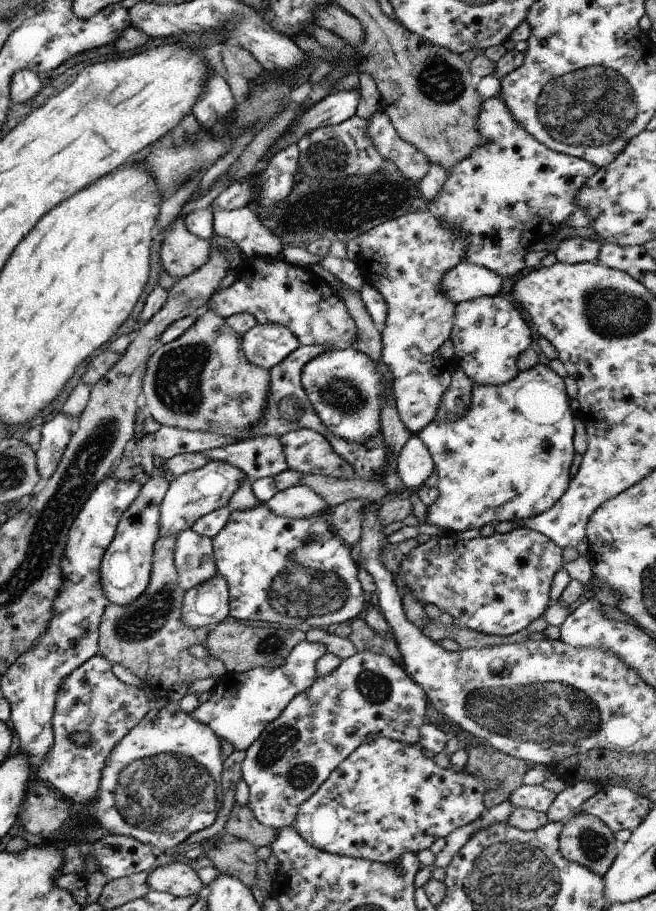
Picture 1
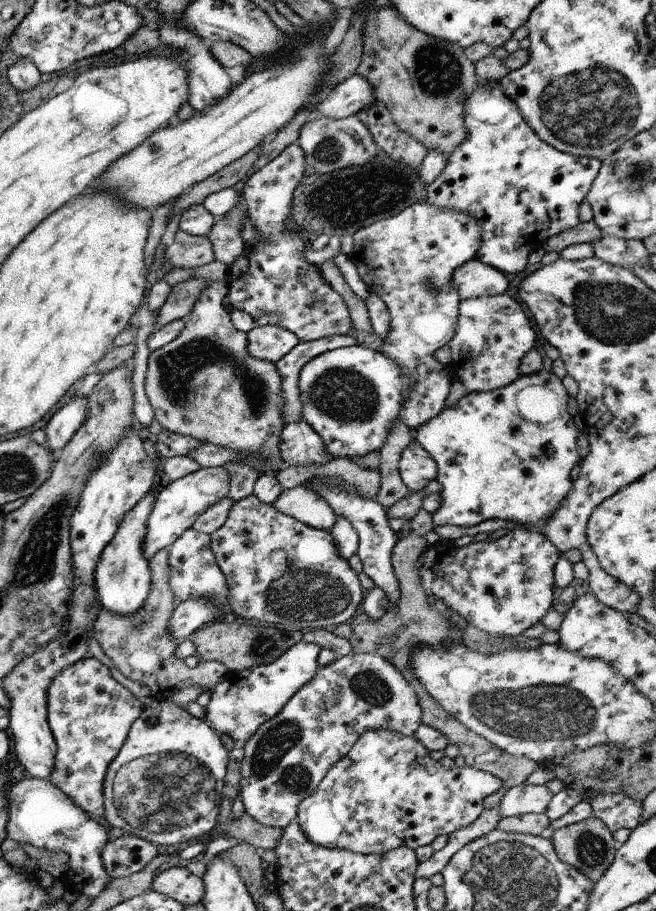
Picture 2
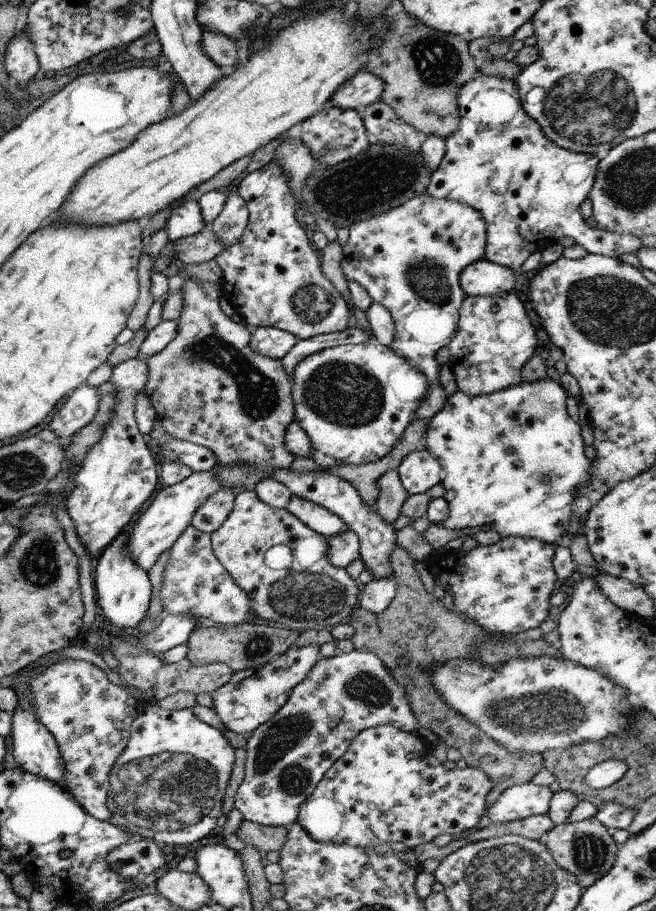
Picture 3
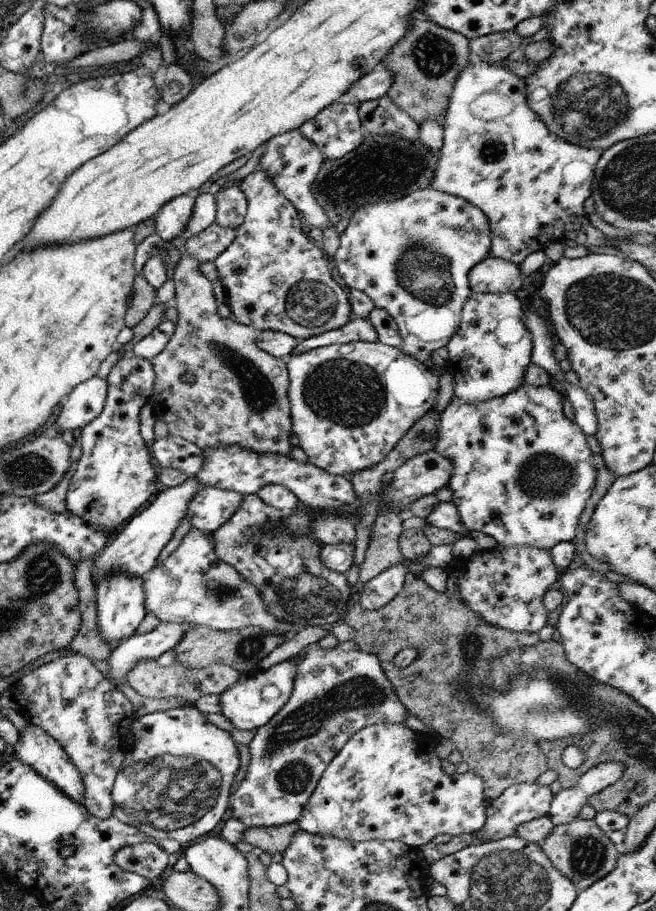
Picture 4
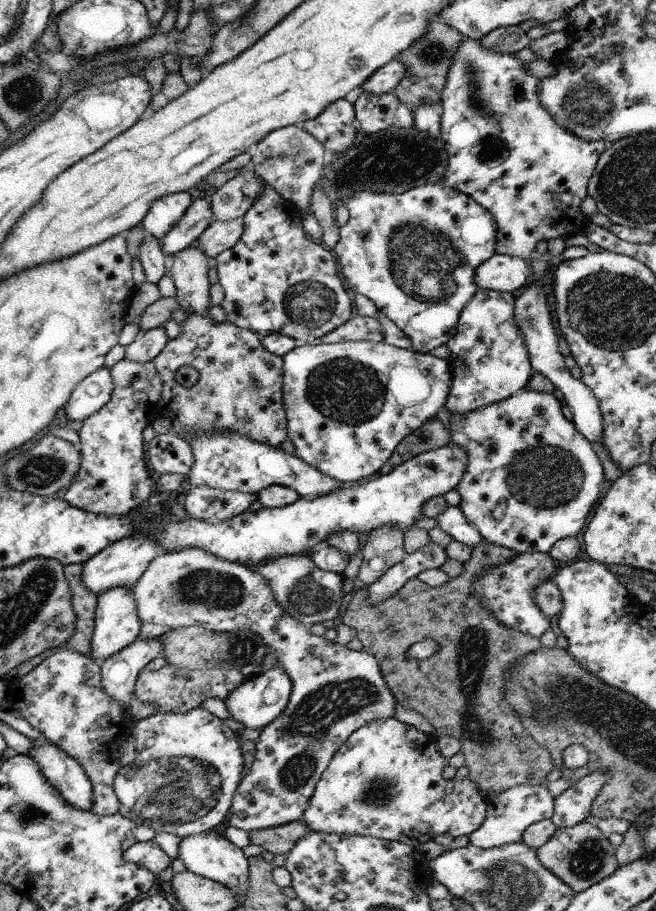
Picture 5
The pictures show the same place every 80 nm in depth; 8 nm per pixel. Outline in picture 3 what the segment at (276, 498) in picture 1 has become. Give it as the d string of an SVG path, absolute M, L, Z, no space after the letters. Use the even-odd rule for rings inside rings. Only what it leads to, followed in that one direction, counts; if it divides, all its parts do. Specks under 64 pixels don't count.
M291 495L284 510L293 514L304 526L327 540L331 536L349 529L341 518L334 516L329 510L325 510L309 500L301 500L297 496Z

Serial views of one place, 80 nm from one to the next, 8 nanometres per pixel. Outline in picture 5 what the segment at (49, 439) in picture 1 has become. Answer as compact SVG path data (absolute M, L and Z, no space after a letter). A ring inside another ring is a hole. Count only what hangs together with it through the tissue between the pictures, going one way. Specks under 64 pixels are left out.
M102 365L76 385L64 406L65 419L82 422L104 406L111 396L110 369Z

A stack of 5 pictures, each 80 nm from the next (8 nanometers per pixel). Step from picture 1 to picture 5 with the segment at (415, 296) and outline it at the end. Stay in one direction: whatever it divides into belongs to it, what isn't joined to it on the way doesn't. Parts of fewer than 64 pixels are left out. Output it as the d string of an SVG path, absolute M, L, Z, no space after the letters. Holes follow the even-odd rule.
M439 182L426 183L401 194L357 190L353 196L345 200L349 218L338 228L338 240L332 249L345 285L352 293L371 300L376 311L387 316L409 338L411 351L426 354L432 348L446 345L453 337L461 310L477 290L473 282L475 268L495 253L497 226L491 212Z

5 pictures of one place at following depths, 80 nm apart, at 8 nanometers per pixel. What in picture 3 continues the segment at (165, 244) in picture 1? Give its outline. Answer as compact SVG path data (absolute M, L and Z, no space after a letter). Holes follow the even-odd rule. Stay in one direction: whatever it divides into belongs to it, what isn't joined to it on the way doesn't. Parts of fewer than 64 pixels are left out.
M207 224L201 228L201 232L177 239L174 242L174 251L175 258L183 265L199 264L215 259L223 251L223 246Z

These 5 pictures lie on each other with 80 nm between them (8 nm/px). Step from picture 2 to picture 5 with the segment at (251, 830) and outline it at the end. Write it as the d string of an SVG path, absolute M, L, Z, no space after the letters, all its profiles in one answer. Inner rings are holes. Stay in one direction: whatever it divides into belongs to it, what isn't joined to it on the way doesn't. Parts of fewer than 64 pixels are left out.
M297 820L276 828L251 832L248 836L253 845L275 855L289 853L297 840L305 834L309 834L309 828L306 828L305 824Z

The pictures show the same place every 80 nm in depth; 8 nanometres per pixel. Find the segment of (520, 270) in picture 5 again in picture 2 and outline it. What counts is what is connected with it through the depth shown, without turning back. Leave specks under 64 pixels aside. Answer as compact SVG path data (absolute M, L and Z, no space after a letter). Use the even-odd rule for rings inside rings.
M471 258L455 268L455 272L451 274L451 284L460 300L501 295L508 286L503 272L479 262L477 258Z

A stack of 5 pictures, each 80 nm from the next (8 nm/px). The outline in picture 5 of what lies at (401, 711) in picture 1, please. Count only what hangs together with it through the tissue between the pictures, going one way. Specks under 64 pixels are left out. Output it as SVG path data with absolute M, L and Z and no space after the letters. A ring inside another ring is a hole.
M199 548L160 553L147 564L145 572L131 586L131 596L140 625L152 623L170 629L197 625L217 633L251 630L261 638L269 652L277 652L276 665L281 666L289 676L291 693L287 705L273 722L260 730L254 742L253 762L233 794L227 824L237 830L249 834L300 820L320 775L345 740L365 724L393 717L396 701L381 677L376 659L366 652L354 652L336 641L323 641L323 636L309 633L309 627L297 622L293 616L287 616L287 612L277 606L269 582L247 566L219 560Z

